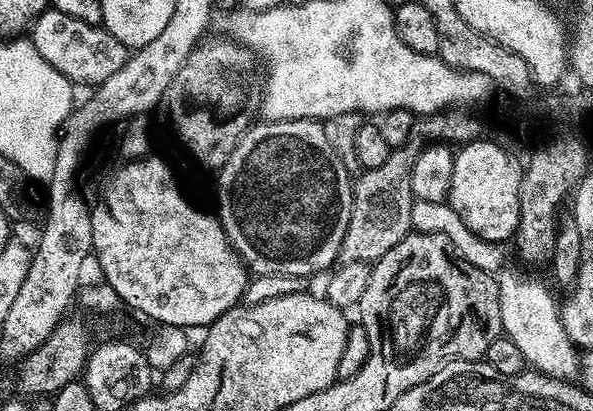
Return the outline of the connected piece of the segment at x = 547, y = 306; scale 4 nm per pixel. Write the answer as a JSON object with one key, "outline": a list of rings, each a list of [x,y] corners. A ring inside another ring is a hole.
{"outline":[[[510,270],[498,277],[499,301],[503,331],[513,342],[517,342],[521,354],[525,354],[528,365],[544,376],[570,381],[577,368],[577,348],[565,334],[565,326],[559,321],[560,305],[555,304],[551,292],[539,280],[526,280],[514,276]]]}

